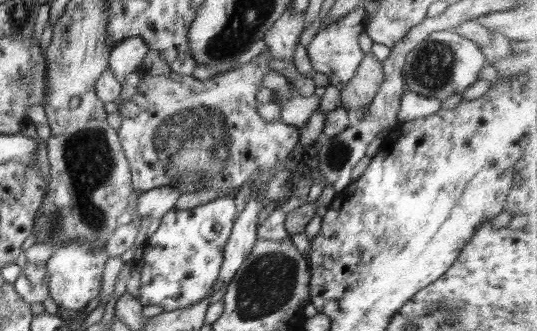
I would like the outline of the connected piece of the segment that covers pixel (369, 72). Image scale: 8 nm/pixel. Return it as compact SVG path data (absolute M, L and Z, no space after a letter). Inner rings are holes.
M372 53L366 54L361 64L359 64L359 67L357 67L353 79L340 91L342 106L349 110L349 112L352 112L352 114L354 114L355 110L358 108L367 107L377 95L383 80L384 74L382 63L379 62Z

